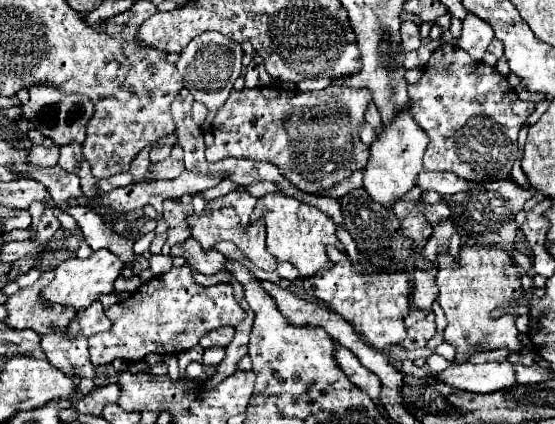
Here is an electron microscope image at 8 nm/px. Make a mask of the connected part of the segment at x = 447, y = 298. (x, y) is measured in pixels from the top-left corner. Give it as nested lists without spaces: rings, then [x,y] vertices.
[[[472,245],[462,247],[458,259],[442,253],[438,255],[436,285],[440,289],[438,303],[448,319],[448,325],[444,329],[444,341],[456,347],[454,363],[468,363],[468,359],[478,351],[494,351],[502,347],[510,349],[512,355],[518,355],[522,351],[522,343],[518,339],[520,333],[514,325],[514,315],[506,313],[498,319],[492,319],[490,315],[494,309],[502,309],[524,297],[520,285],[520,271],[508,251],[500,247]]]

